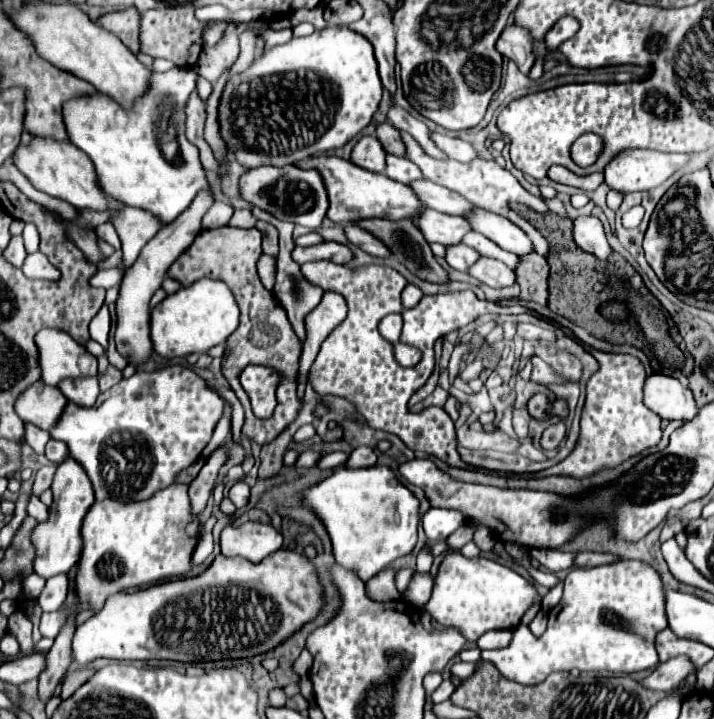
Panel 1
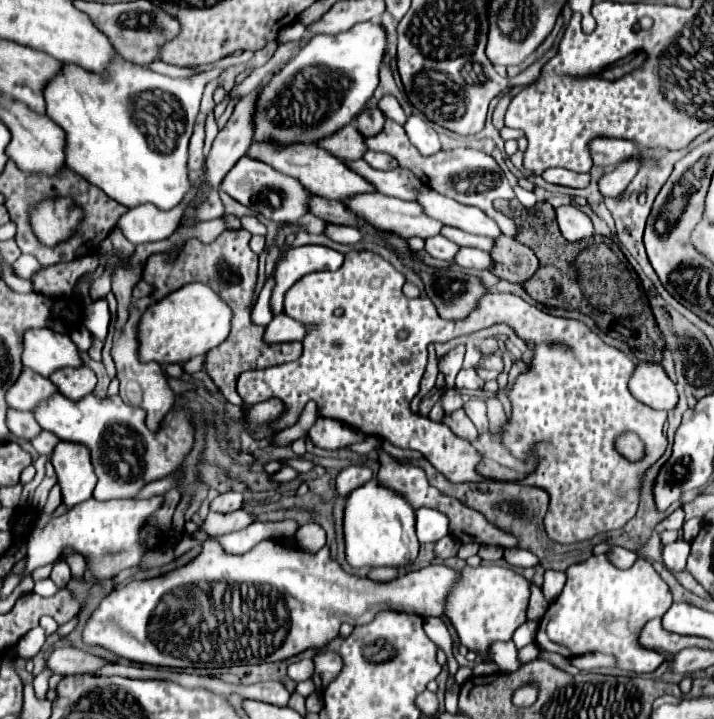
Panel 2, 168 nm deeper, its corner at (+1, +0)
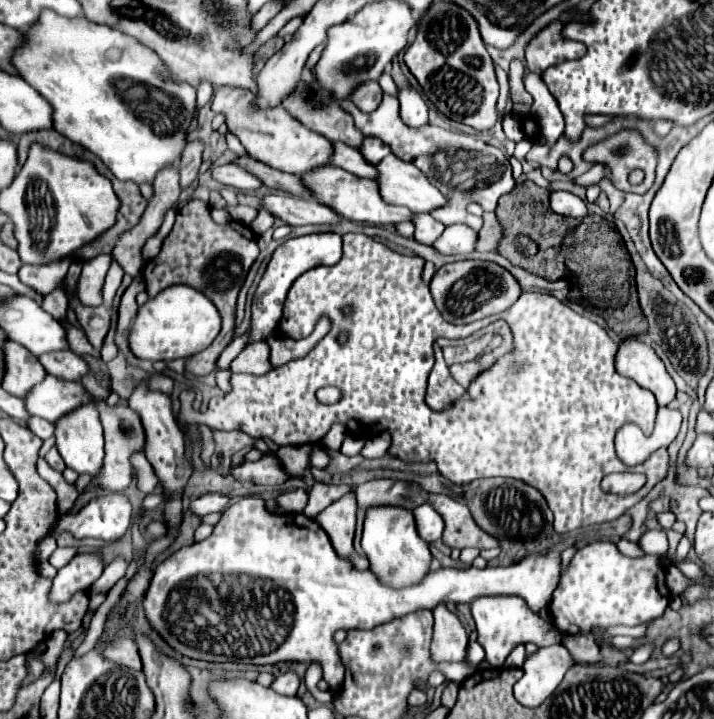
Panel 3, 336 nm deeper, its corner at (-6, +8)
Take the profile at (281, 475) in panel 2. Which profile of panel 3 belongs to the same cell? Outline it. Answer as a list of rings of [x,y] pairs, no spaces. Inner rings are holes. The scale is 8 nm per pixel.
[[[263,456],[257,462],[245,462],[233,470],[233,476],[239,480],[253,480],[255,484],[283,484],[289,480],[281,460],[277,456]]]

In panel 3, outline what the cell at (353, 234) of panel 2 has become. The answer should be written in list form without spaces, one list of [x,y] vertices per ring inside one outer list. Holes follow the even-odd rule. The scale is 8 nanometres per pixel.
[[[265,196],[261,200],[263,208],[275,214],[275,218],[283,218],[289,226],[305,226],[305,224],[337,224],[343,218],[329,206],[319,200],[301,200],[295,196]]]

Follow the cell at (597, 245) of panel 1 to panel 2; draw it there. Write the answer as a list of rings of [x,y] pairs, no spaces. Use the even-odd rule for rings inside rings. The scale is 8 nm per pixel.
[[[572,204],[558,206],[556,208],[556,218],[558,218],[558,224],[560,224],[560,230],[562,230],[564,238],[570,240],[570,242],[578,242],[578,240],[594,236],[592,220]]]

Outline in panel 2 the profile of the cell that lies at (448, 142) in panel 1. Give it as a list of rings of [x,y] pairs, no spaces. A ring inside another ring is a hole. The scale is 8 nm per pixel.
[[[408,116],[404,130],[410,138],[410,142],[422,152],[422,154],[434,154],[440,150],[440,140],[436,130],[432,128],[432,124],[424,118],[424,116]]]

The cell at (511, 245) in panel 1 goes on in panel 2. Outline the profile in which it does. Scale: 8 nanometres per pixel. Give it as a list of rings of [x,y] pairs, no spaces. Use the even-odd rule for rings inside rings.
[[[422,186],[422,192],[418,192],[416,204],[422,206],[426,216],[446,226],[454,226],[472,234],[484,234],[484,236],[490,236],[492,240],[500,236],[500,228],[482,210],[474,206],[464,206],[452,198],[446,198],[434,192],[428,186]]]

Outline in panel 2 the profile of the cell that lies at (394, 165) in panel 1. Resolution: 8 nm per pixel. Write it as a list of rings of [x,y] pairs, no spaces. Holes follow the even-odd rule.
[[[368,150],[366,156],[364,156],[364,160],[372,168],[376,168],[376,170],[392,170],[392,168],[398,166],[398,162],[390,154],[384,154],[384,152],[372,152],[372,150]]]

